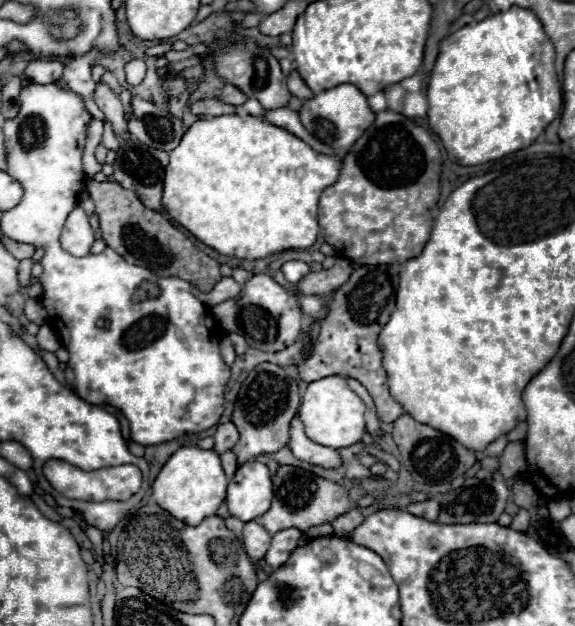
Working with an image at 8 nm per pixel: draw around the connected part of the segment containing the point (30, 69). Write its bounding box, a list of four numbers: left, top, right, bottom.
[24,60,64,84]

